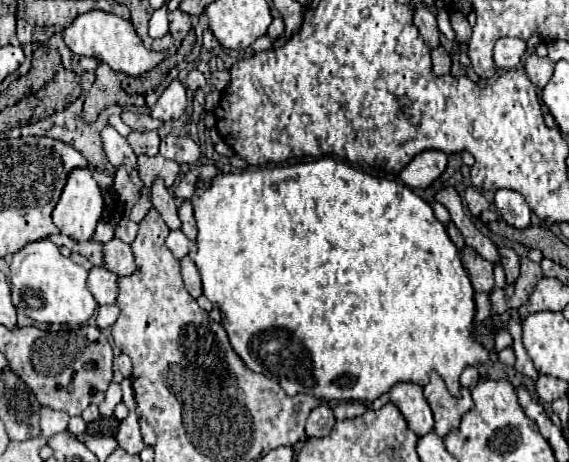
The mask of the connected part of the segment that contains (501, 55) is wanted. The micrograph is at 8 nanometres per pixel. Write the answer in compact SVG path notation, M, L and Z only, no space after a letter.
M499 38L493 50L493 62L497 68L515 68L527 52L527 44L519 38Z

